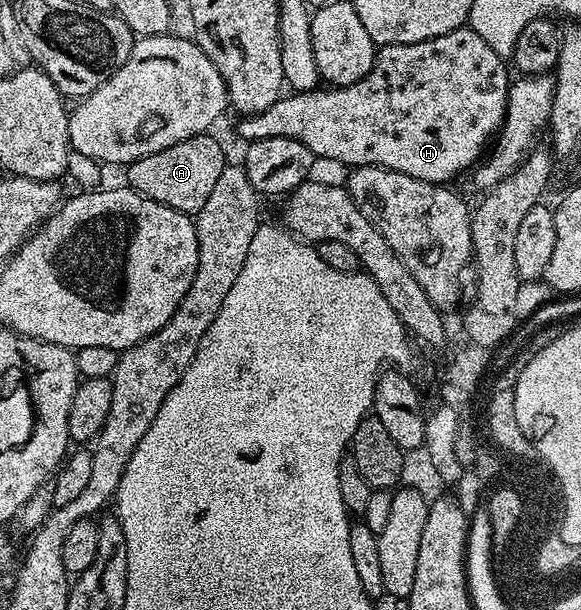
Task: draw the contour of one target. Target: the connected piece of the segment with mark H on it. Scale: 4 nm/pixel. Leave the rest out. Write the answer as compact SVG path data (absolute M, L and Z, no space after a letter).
M469 28L453 30L444 36L436 36L416 44L383 46L375 53L374 63L370 71L360 80L356 80L356 84L348 84L337 88L319 88L308 92L294 92L289 95L291 98L279 96L273 104L268 108L264 108L264 112L243 117L241 119L242 123L238 126L238 134L242 138L246 138L247 143L264 140L272 136L295 138L300 140L300 144L304 144L304 148L312 151L315 159L318 160L331 158L334 162L343 162L346 168L383 166L389 170L404 172L404 176L416 176L416 180L424 180L435 184L450 184L453 183L453 178L466 168L470 170L479 165L480 159L487 153L492 139L502 129L502 121L506 115L506 105L508 104L508 92L512 81L511 75L506 75L506 66L507 63L502 57L496 52L492 52L492 48L488 48L488 43L485 40L480 40L480 36L476 36L476 32Z

